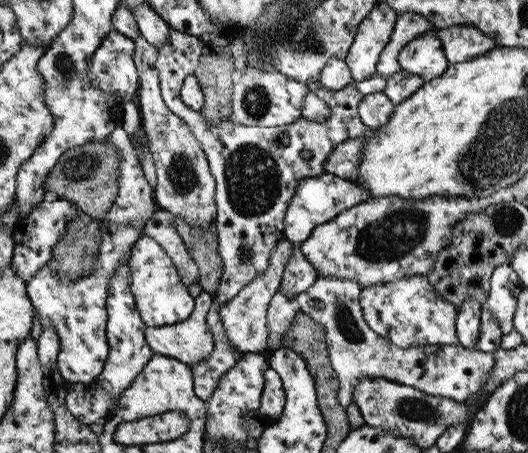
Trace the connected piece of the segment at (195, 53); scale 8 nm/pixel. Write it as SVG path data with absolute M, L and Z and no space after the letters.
M170 29L169 42L158 47L159 55L155 64L159 69L159 86L166 107L188 124L194 137L201 143L215 179L217 214L214 224L222 260L222 275L212 295L211 312L207 315L214 350L208 359L192 367L195 393L200 399L208 401L226 373L243 358L243 354L232 346L224 330L223 321L218 315L219 306L238 295L270 268L271 253L278 248L279 241L286 238L287 208L295 197L299 181L324 174L324 164L337 145L362 137L369 130L359 117L363 95L358 91L355 81L340 91L326 89L321 84L312 87L316 96L331 106L331 116L324 122L310 122L302 117L292 124L274 128L239 125L229 119L212 125L201 112L190 109L180 95L184 78L195 72L205 46L200 37Z

